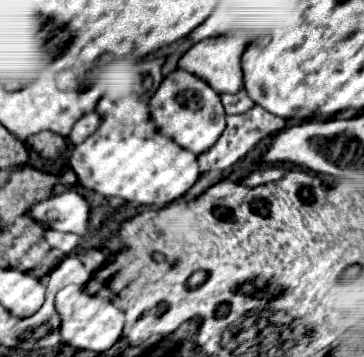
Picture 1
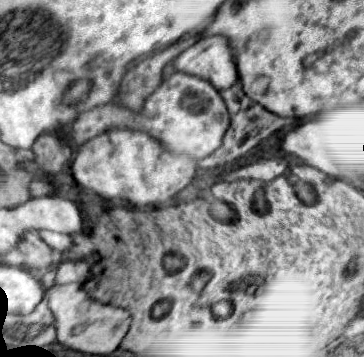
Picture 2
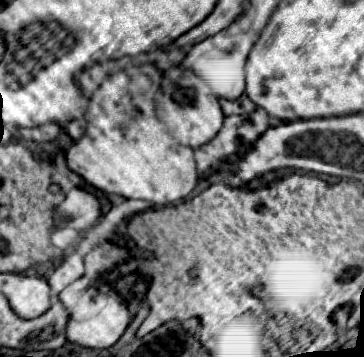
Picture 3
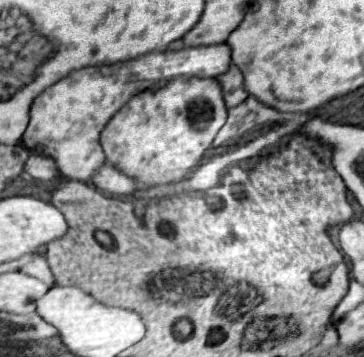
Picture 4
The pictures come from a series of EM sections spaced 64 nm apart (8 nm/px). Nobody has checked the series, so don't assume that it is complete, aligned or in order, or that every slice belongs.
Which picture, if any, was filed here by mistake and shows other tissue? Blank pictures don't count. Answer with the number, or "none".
none

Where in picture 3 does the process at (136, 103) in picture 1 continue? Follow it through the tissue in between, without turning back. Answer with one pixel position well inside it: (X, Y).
(127, 152)

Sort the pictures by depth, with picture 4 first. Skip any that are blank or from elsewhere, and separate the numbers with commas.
4, 2, 1, 3

